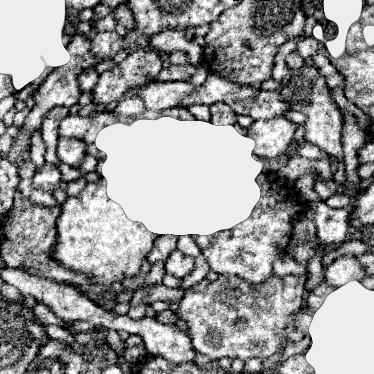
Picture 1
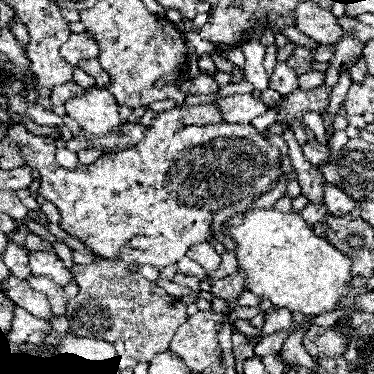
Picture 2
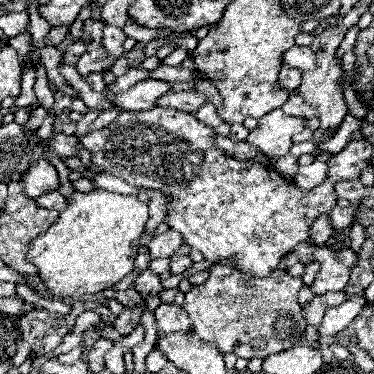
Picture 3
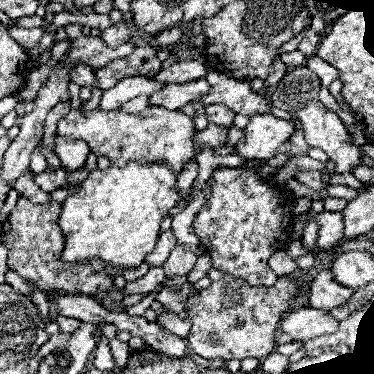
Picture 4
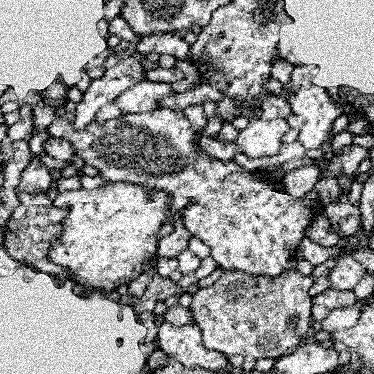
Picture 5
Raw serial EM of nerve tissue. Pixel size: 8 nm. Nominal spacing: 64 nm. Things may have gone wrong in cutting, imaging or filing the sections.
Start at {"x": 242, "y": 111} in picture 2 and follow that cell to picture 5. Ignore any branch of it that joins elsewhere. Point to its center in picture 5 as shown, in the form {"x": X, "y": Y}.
{"x": 145, "y": 96}

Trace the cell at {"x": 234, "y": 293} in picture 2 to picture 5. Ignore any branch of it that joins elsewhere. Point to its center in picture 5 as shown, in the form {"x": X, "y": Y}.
{"x": 161, "y": 290}

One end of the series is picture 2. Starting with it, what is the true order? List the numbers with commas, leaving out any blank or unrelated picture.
2, 3, 5, 1, 4

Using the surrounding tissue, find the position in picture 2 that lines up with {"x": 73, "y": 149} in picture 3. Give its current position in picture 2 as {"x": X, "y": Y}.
{"x": 297, "y": 163}

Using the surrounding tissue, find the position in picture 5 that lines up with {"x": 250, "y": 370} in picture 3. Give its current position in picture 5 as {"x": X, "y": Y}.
{"x": 260, "y": 369}

